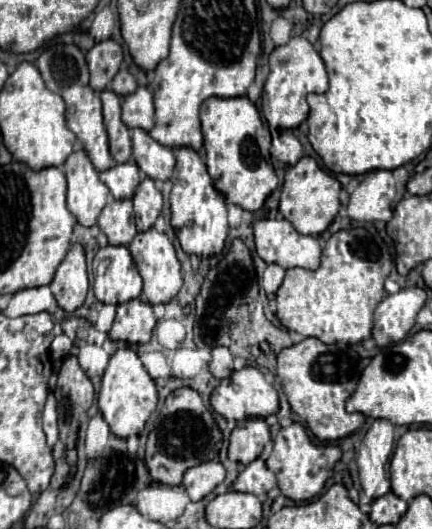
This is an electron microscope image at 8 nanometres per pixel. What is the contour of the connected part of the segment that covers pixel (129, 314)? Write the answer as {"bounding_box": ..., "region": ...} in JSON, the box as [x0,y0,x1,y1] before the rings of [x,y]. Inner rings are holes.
{"bounding_box":[109,299,157,345],"region":[[[133,299],[129,303],[117,305],[117,315],[113,327],[109,329],[109,339],[123,341],[127,345],[149,343],[155,323],[157,321],[153,317],[151,305],[141,299]]]}

